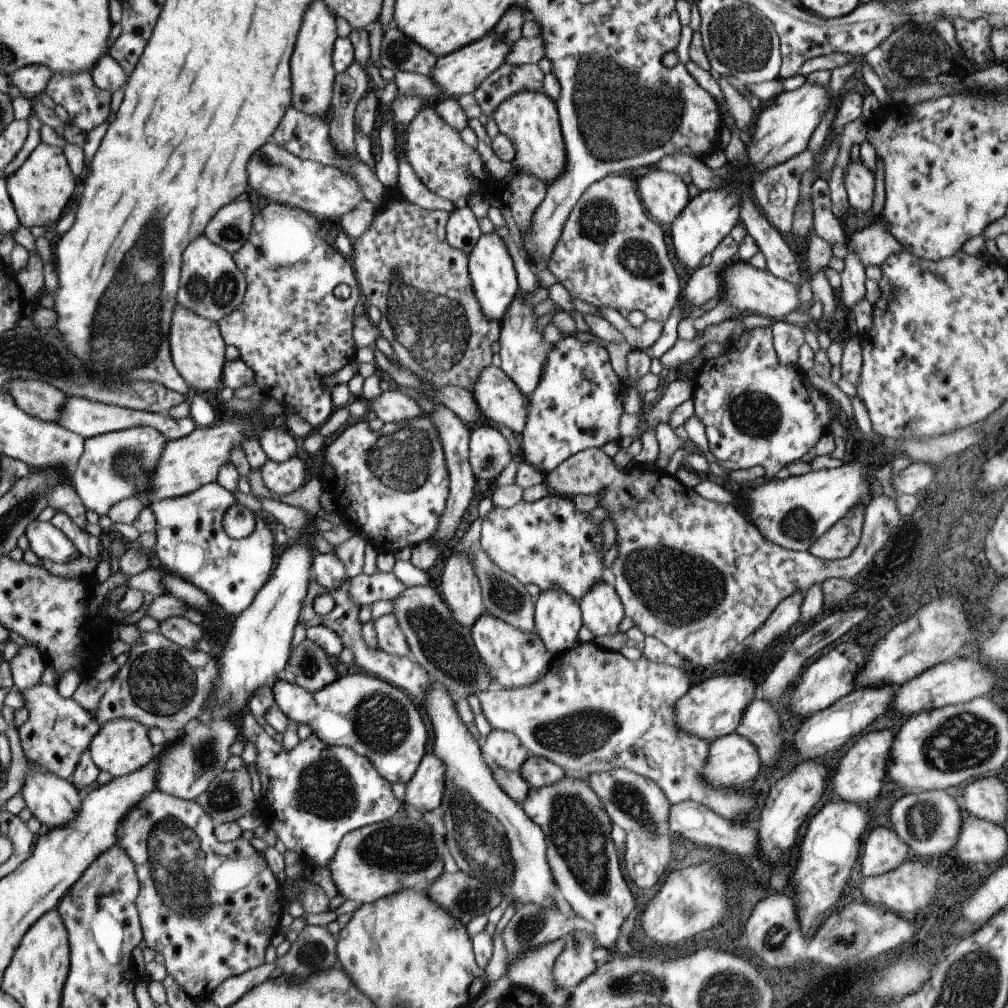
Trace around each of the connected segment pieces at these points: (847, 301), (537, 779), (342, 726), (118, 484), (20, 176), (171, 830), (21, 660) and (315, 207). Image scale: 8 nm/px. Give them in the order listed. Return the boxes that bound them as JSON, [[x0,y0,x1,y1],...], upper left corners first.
[[838,248,865,313],[518,757,566,788],[270,673,427,784],[69,427,166,517],[3,142,78,229],[114,789,284,1001],[8,644,45,691],[247,143,363,222]]

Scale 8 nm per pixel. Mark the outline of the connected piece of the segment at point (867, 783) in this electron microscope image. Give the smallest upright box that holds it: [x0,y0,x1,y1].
[831,729,894,807]

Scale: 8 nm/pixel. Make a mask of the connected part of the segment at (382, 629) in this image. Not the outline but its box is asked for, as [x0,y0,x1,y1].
[372,613,410,656]

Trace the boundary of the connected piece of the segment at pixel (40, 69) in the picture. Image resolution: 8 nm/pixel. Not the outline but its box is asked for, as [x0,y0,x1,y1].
[9,65,52,100]

